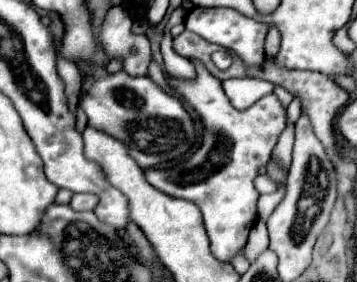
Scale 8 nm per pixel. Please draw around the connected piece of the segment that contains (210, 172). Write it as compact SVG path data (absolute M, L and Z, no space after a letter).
M202 62L192 64L196 66L194 80L182 80L168 74L168 84L178 96L182 96L182 102L192 106L200 116L204 128L202 144L180 164L164 170L144 170L144 176L156 190L196 202L208 230L214 258L220 262L232 262L232 258L246 246L248 232L256 222L256 202L260 194L254 188L254 178L258 176L258 168L270 160L270 152L286 126L286 114L274 94L260 98L248 110L236 110L224 94L222 82L208 74Z

